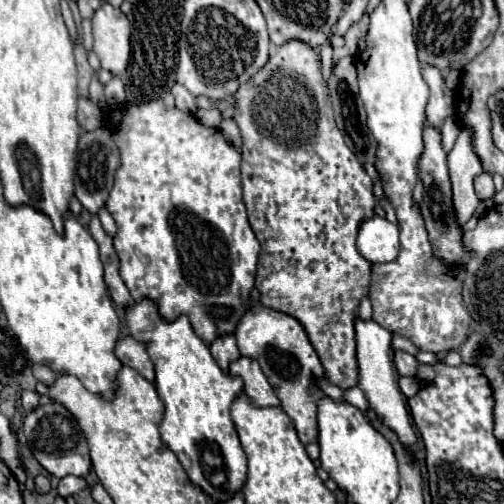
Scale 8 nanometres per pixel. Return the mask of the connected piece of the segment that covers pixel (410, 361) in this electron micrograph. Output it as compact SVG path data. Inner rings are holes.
M394 351L394 365L396 365L398 375L410 375L410 377L414 377L418 361L416 361L416 357L412 357L412 355L404 353L404 351Z

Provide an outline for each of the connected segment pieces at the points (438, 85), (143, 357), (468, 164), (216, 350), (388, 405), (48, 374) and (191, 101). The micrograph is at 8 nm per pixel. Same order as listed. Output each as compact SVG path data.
M422 65L422 75L430 87L430 99L426 105L426 119L430 125L440 127L446 117L454 115L454 93L450 93L444 85L444 77L440 69L434 65Z
M128 335L116 343L114 351L116 351L116 357L122 361L122 365L130 365L142 377L146 377L148 381L154 381L154 369L152 369L152 361L146 353L146 345L142 345L140 341L136 341L134 337Z
M462 129L454 149L448 153L450 181L452 181L452 201L456 209L458 225L464 225L478 205L478 197L474 197L472 179L482 173L482 165L470 147L470 131Z
M222 333L218 335L212 343L210 343L210 351L212 351L212 357L216 359L216 363L228 371L228 363L234 361L234 357L240 357L240 351L236 347L236 339L232 333Z
M362 319L356 321L356 343L358 343L356 357L358 357L358 367L360 367L358 387L366 393L366 399L370 403L370 407L374 409L374 413L378 413L378 417L382 417L382 421L386 421L386 425L390 425L390 429L394 429L398 433L398 439L414 453L416 435L410 427L406 403L398 389L398 375L394 371L392 357L390 357L390 341L392 341L392 333L386 331L384 327L380 327L378 323L362 321Z
M32 365L32 371L34 371L34 377L38 379L38 381L44 381L44 383L50 383L50 381L54 381L54 377L56 377L56 373L50 369L50 367L46 367L46 365Z
M174 83L172 87L172 95L176 97L176 107L182 109L182 111L190 111L190 113L196 113L196 97L190 95L180 83Z

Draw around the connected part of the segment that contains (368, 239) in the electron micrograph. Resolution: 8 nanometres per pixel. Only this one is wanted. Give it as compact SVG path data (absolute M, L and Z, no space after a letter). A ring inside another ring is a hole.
M378 215L366 219L358 231L358 251L370 263L394 261L400 251L398 227Z

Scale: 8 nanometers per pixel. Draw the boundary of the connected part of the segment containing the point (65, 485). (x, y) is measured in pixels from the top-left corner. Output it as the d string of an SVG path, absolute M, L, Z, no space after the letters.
M68 475L68 477L60 479L60 483L58 483L58 495L62 495L62 497L76 495L76 493L80 493L80 491L82 491L82 489L86 489L86 487L88 487L88 483L86 483L86 479L84 479L84 477Z

